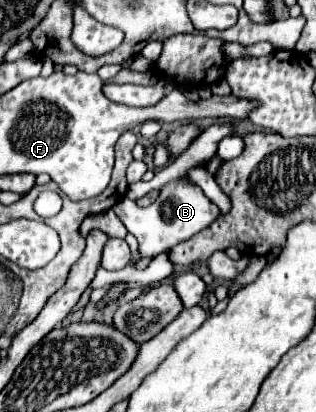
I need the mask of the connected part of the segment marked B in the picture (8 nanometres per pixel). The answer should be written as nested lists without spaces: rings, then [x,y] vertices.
[[[187,172],[181,174],[179,178],[167,182],[165,186],[161,186],[159,196],[151,206],[139,208],[133,200],[123,198],[119,204],[115,204],[113,210],[119,216],[119,220],[125,224],[129,234],[133,234],[137,238],[141,258],[169,252],[175,244],[189,240],[191,236],[201,232],[203,228],[207,228],[219,216],[219,208],[203,194],[203,190],[197,184],[193,184],[189,180]]]

